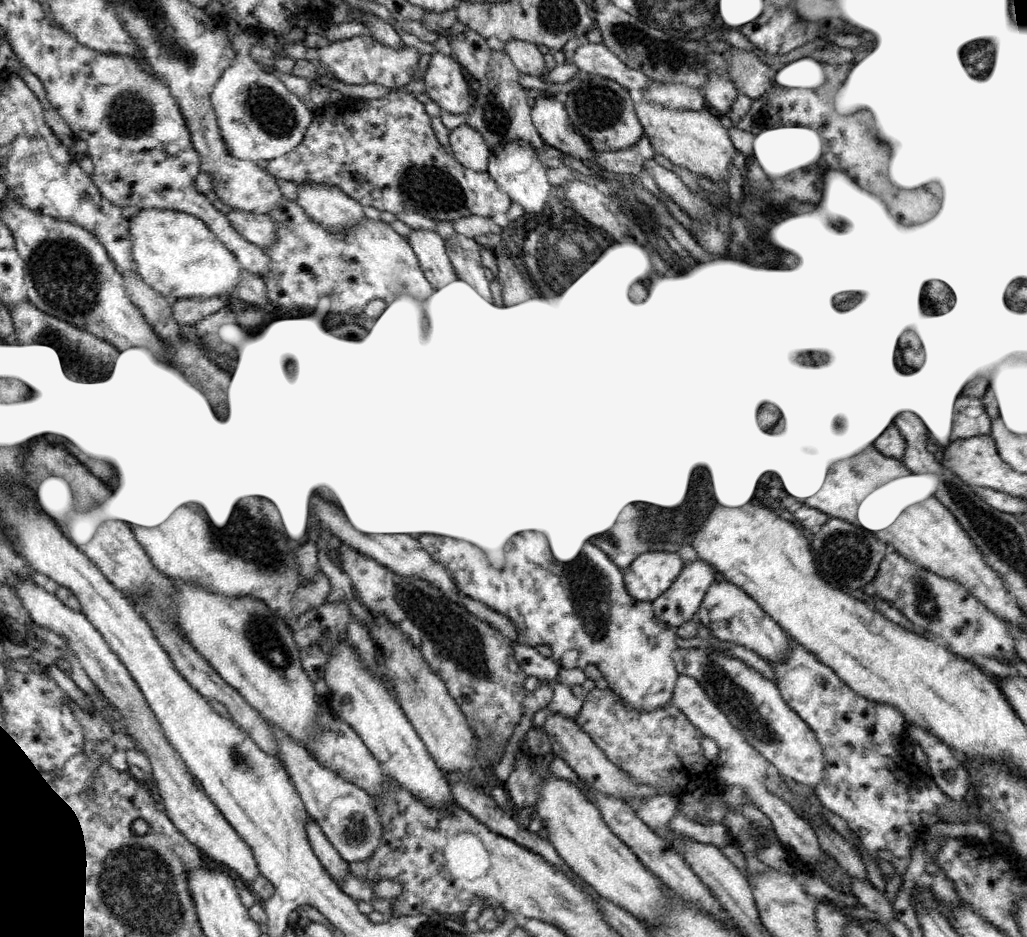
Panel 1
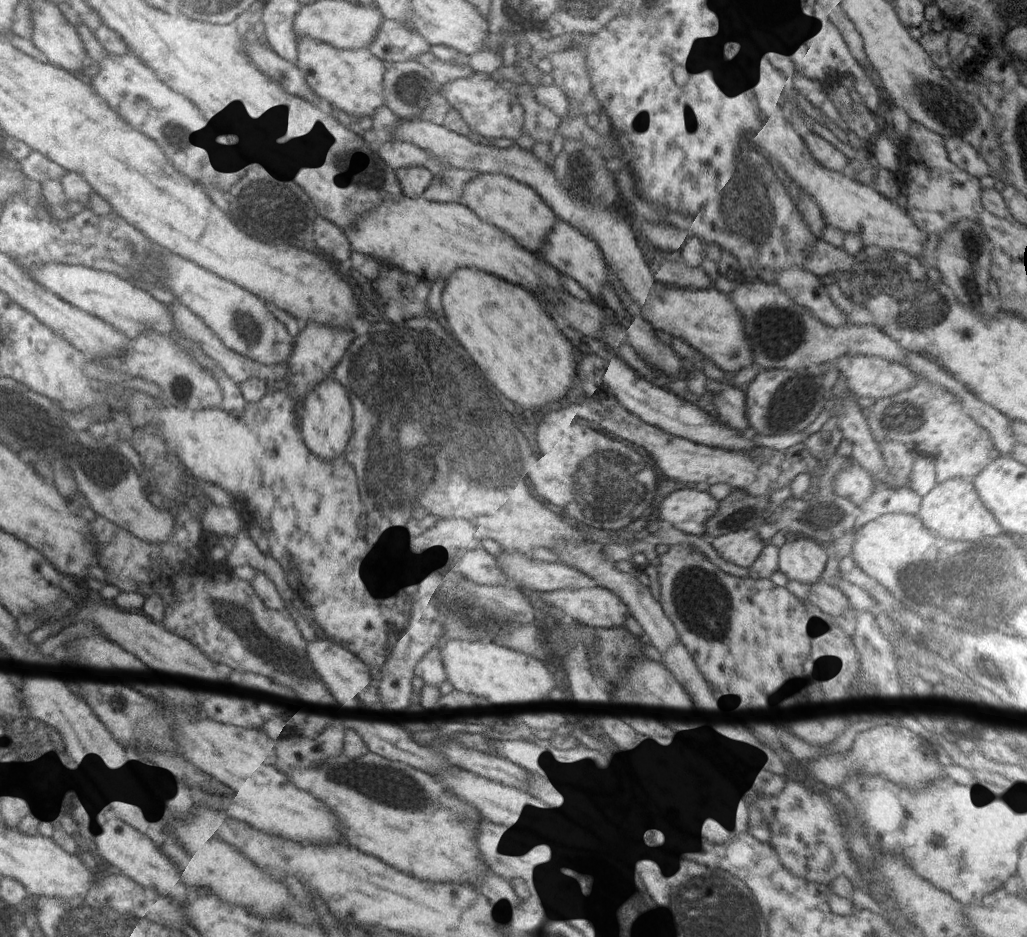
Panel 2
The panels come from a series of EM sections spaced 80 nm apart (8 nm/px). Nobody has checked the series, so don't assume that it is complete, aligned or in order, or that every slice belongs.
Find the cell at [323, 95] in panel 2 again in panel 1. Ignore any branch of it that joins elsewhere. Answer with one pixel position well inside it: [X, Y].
[971, 457]

